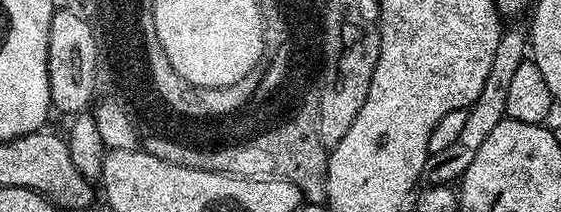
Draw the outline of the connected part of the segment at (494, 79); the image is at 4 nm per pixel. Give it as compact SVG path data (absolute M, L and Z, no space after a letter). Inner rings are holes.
M507 26L502 32L500 41L496 45L496 57L492 61L492 70L488 72L488 81L484 81L484 89L474 106L466 111L464 130L460 137L444 149L444 153L429 154L426 156L426 164L422 170L422 179L430 185L450 185L461 180L462 174L472 165L472 157L476 157L476 149L484 145L488 133L496 129L501 119L506 118L506 90L516 74L516 68L528 59L528 31L525 26ZM454 179L454 180L453 180Z

